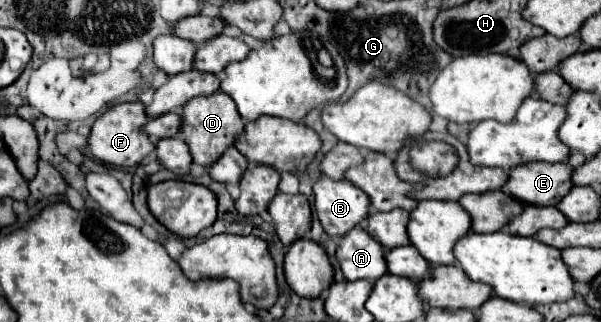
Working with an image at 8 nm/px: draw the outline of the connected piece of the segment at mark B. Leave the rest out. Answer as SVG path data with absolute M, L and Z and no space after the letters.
M320 177L312 189L316 197L316 215L330 237L348 233L354 225L362 223L370 211L370 199L366 193L354 187L348 179L334 181L330 177Z

